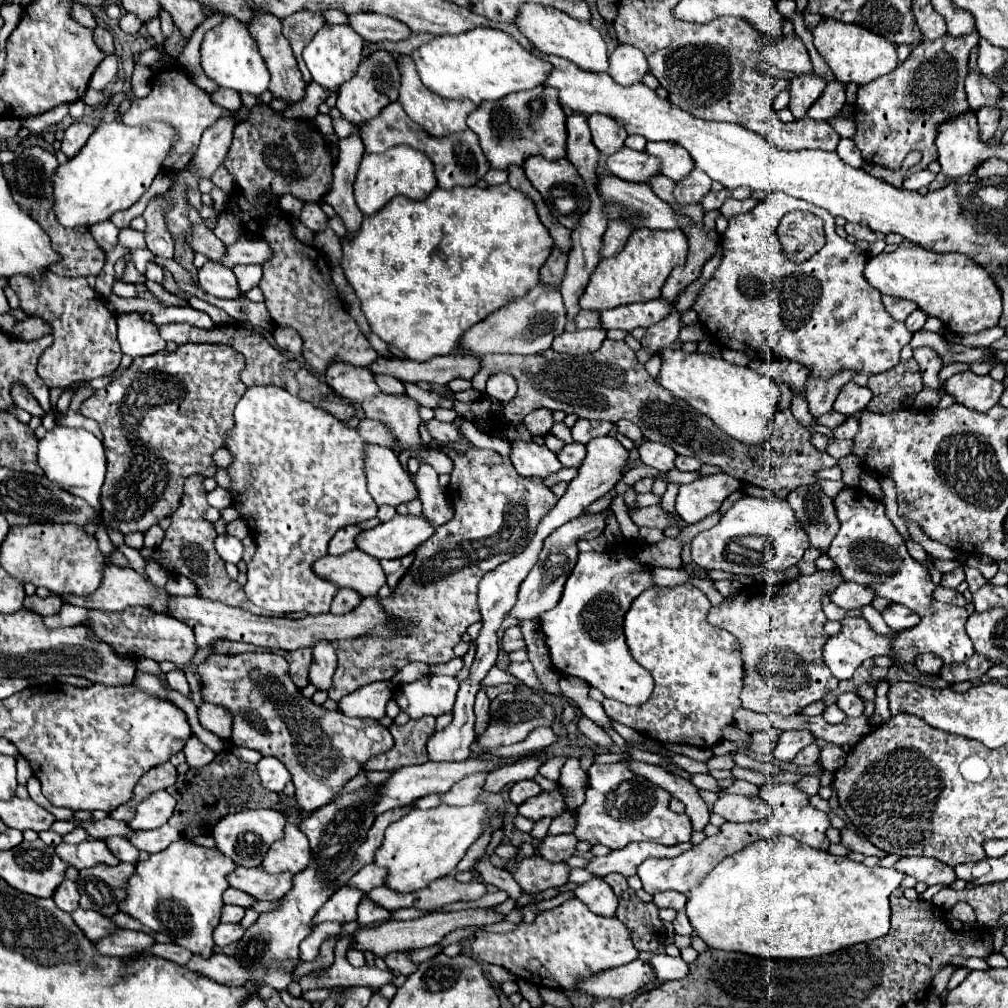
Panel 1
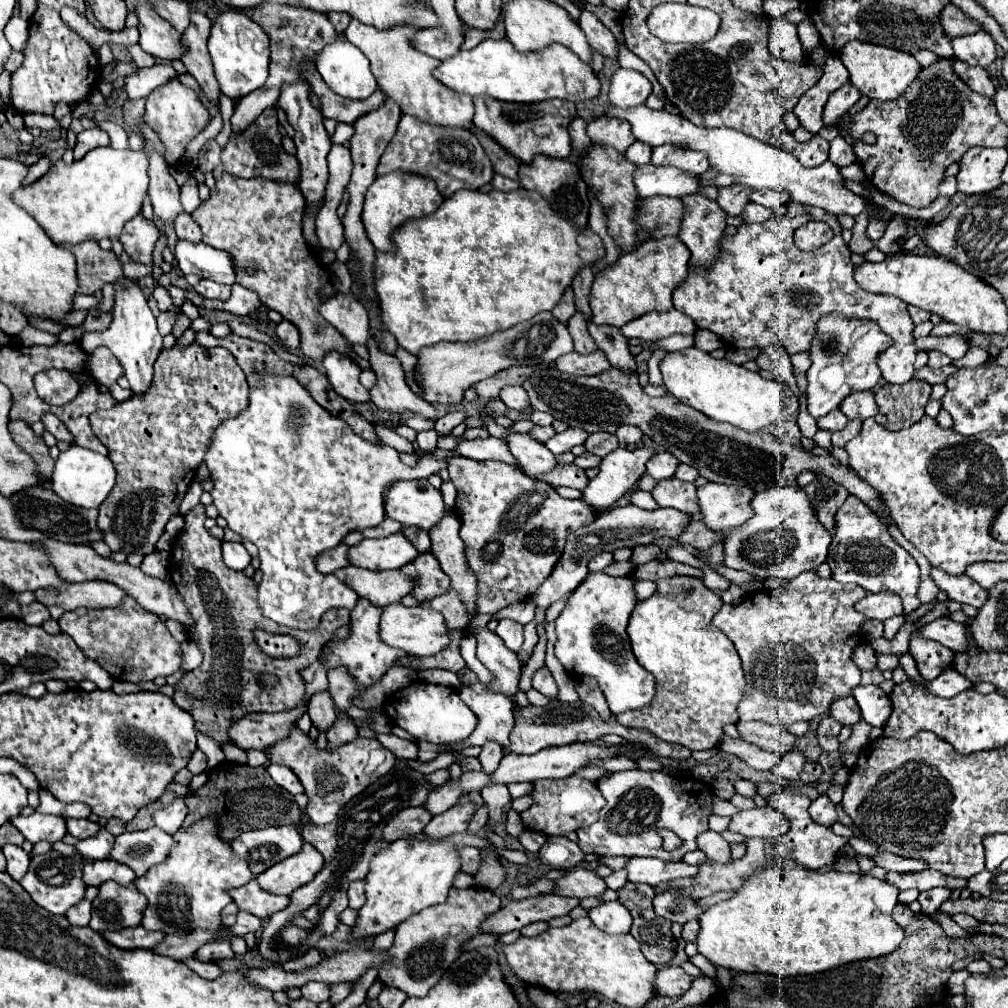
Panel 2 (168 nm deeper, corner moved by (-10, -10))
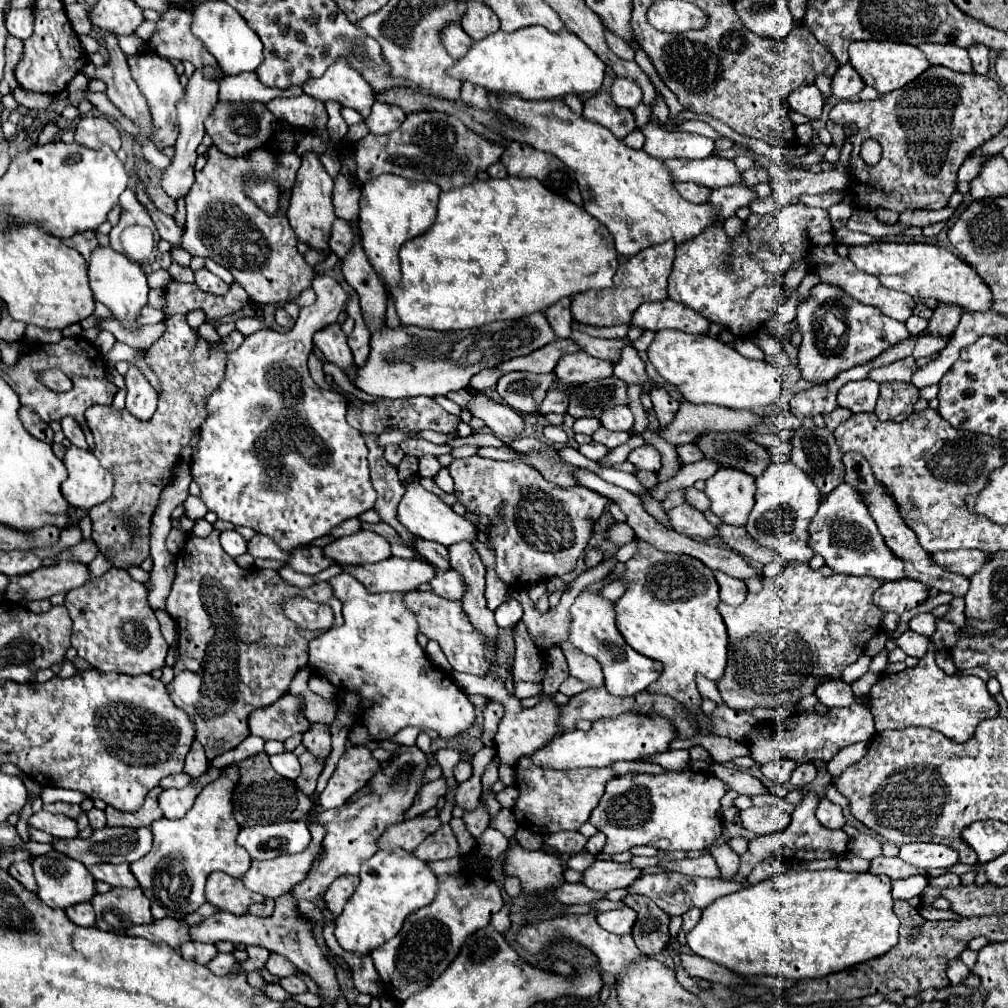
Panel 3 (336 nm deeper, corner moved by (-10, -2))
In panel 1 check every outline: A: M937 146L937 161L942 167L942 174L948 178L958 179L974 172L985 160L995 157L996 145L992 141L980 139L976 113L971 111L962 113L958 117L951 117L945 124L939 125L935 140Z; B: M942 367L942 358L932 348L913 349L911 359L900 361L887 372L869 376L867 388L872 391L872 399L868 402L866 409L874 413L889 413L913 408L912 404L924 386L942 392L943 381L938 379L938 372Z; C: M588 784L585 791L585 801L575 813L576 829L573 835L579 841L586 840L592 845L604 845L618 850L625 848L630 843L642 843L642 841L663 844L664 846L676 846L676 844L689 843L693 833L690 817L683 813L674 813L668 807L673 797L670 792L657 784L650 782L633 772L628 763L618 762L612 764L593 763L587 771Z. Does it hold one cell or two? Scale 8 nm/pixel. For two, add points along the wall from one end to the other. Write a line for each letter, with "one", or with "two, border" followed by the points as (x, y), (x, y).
A: one
B: two, border (913, 356), (913, 359), (918, 364), (920, 377), (924, 385)
C: one

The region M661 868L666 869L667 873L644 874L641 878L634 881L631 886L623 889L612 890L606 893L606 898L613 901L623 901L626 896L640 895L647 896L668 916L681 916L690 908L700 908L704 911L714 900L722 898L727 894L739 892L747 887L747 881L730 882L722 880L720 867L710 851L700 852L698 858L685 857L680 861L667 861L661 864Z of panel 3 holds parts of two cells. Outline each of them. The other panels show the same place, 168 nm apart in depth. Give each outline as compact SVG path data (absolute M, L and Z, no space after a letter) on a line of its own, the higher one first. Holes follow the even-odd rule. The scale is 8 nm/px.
M710 851L700 852L698 858L685 857L680 861L667 861L661 864L667 871L685 874L685 877L716 879L721 877L720 867Z
M668 871L662 874L644 874L634 881L631 886L623 889L612 890L606 893L606 898L613 901L623 901L626 896L640 895L647 896L668 916L681 916L690 908L700 908L704 911L714 900L722 898L727 894L739 892L747 887L747 881L730 882L722 878L706 879L700 877L685 877L685 874Z

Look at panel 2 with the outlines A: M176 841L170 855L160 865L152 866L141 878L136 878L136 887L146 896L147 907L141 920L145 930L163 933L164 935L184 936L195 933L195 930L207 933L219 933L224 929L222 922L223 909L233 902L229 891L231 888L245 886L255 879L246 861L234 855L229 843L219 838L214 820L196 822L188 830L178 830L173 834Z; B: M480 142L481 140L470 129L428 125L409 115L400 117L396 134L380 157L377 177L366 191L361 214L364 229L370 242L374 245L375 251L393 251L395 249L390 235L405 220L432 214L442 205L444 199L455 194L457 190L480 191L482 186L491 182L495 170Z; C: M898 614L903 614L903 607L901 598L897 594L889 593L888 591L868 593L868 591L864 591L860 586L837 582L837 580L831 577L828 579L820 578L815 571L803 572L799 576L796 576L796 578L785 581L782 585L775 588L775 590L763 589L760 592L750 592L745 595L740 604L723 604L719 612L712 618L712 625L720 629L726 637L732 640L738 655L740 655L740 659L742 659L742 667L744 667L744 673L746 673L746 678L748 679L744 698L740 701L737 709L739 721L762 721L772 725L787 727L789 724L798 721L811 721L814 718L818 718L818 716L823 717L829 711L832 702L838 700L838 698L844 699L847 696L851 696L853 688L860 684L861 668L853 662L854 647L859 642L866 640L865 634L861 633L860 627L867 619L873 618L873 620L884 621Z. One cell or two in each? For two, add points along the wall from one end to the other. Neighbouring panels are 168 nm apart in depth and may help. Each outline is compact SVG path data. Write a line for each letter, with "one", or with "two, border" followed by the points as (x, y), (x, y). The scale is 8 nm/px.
A: one
B: two, border (377, 175), (394, 169), (405, 169), (428, 176), (436, 184), (436, 189), (444, 198)
C: two, border (868, 593), (853, 606), (866, 619)

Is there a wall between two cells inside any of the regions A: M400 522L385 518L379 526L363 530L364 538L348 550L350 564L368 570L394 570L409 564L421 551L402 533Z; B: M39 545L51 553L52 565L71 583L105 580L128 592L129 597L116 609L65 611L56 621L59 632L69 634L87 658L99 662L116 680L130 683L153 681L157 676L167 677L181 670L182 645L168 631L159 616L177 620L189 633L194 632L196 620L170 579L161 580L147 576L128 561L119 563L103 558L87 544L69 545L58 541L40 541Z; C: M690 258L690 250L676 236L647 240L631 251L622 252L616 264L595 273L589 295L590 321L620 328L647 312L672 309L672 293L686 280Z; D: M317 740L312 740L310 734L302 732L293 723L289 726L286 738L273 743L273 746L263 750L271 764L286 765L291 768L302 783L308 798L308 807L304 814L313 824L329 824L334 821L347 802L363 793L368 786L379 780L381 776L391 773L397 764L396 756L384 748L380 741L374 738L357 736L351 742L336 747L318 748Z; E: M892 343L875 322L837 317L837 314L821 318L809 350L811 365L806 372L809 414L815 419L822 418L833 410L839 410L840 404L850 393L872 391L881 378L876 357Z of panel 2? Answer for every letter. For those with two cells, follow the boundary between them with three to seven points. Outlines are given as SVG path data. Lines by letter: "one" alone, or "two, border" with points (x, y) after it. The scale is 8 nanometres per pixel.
A: two, border (401, 531), (395, 531), (378, 538), (364, 538)
B: two, border (129, 597), (132, 597), (143, 608), (155, 613), (158, 617)
C: one
D: one
E: one

